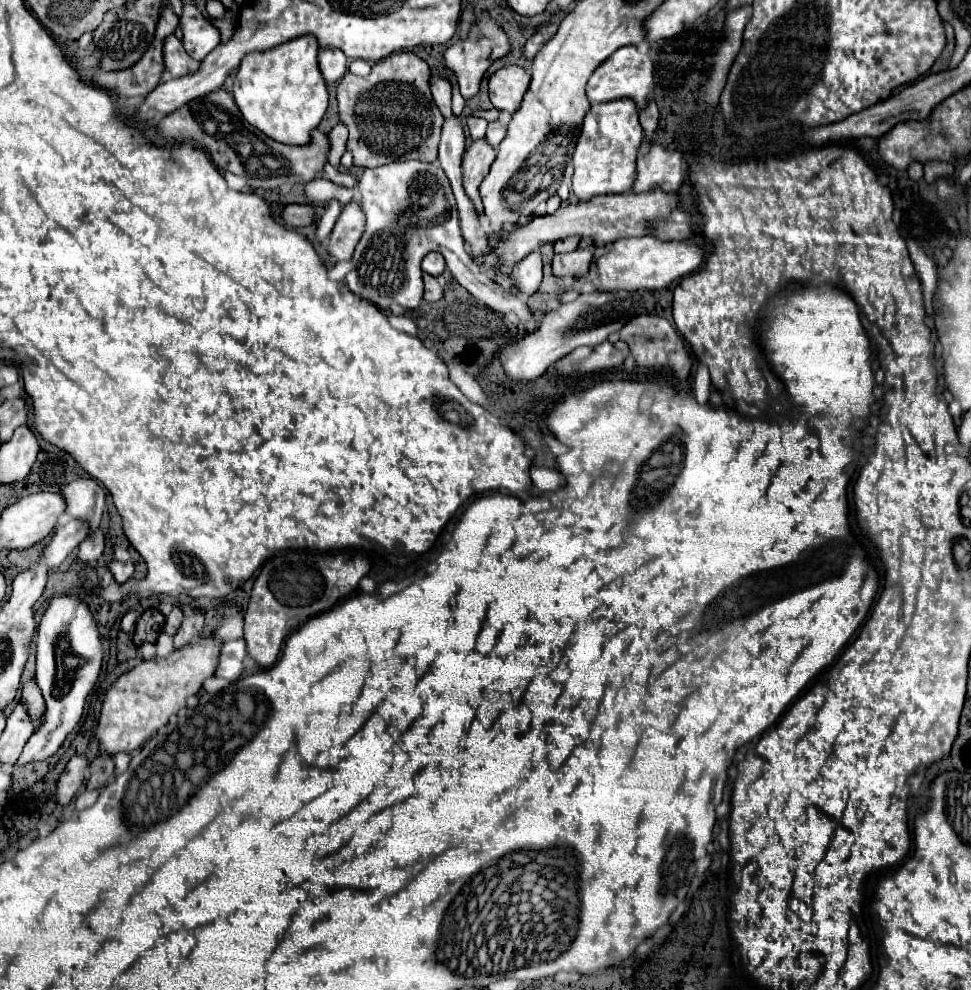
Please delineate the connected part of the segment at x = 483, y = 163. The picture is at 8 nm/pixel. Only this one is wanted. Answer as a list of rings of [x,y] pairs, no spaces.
[[[476,140],[472,142],[472,146],[466,150],[464,154],[464,162],[462,162],[462,180],[464,180],[464,190],[466,196],[472,200],[478,218],[482,218],[482,198],[480,198],[480,184],[486,178],[490,164],[494,162],[496,154],[494,148],[486,144],[486,140]]]

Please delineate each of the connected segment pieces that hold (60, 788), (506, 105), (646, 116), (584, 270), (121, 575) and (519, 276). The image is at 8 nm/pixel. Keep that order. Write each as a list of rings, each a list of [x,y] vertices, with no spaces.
[[[72,756],[70,762],[66,764],[64,772],[60,774],[54,790],[54,798],[60,806],[68,806],[74,794],[80,790],[84,784],[84,770],[88,766],[88,760],[84,756]]]
[[[504,66],[490,76],[490,100],[494,108],[516,112],[528,90],[530,74],[520,66]]]
[[[650,102],[650,106],[646,106],[646,110],[640,112],[640,124],[644,128],[644,142],[646,146],[650,146],[652,142],[652,136],[656,132],[656,126],[658,126],[658,108],[654,102]]]
[[[574,250],[570,254],[556,254],[552,260],[552,272],[556,278],[580,278],[588,274],[590,264],[590,250]]]
[[[114,560],[114,562],[110,562],[108,564],[108,568],[110,568],[110,572],[114,574],[114,578],[118,580],[118,582],[126,582],[128,578],[132,578],[132,574],[134,574],[134,564],[128,560],[128,562],[118,562],[118,560]]]
[[[536,250],[534,254],[530,254],[522,262],[518,262],[518,266],[512,268],[510,278],[514,282],[516,294],[520,294],[524,298],[530,298],[538,290],[538,286],[542,282],[542,258],[540,258],[540,252]]]

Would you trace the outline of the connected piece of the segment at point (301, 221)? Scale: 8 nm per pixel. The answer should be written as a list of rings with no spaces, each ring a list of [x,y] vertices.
[[[288,204],[282,210],[282,224],[288,228],[302,228],[314,220],[314,210],[310,204]]]

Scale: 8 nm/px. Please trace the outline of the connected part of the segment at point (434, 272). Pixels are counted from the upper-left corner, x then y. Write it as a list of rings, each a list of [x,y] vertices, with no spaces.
[[[430,252],[426,254],[426,258],[422,260],[422,270],[428,272],[430,276],[440,276],[446,270],[446,260],[440,252]]]

